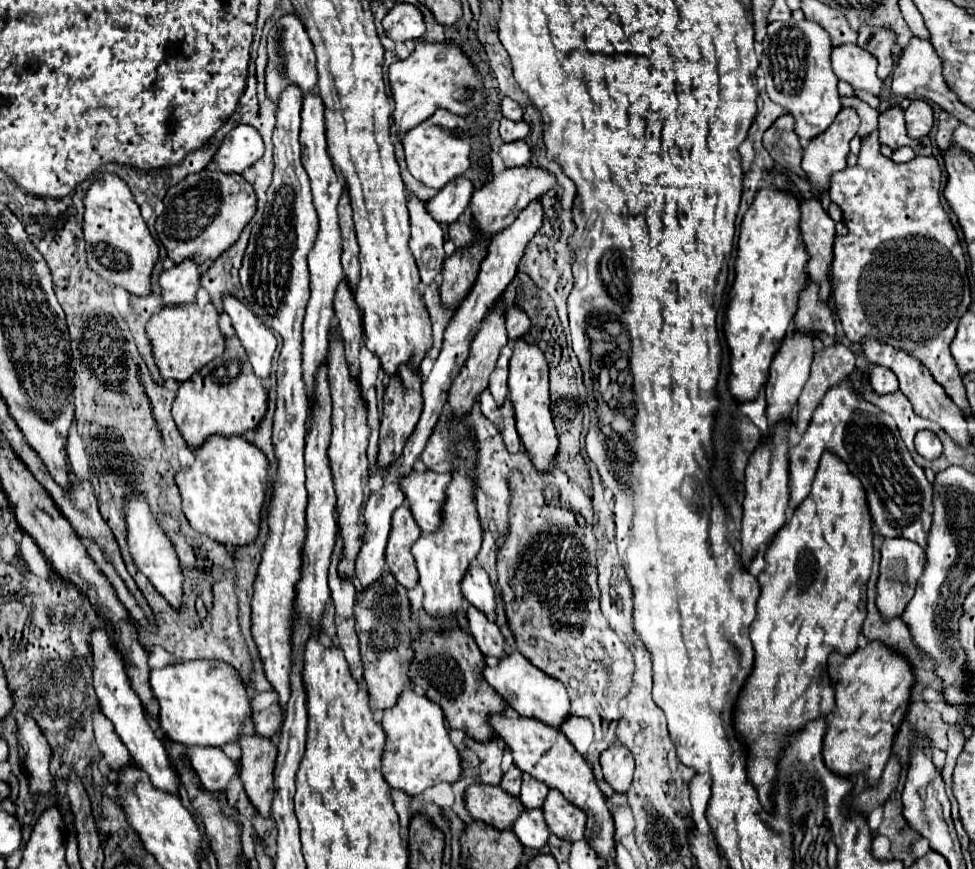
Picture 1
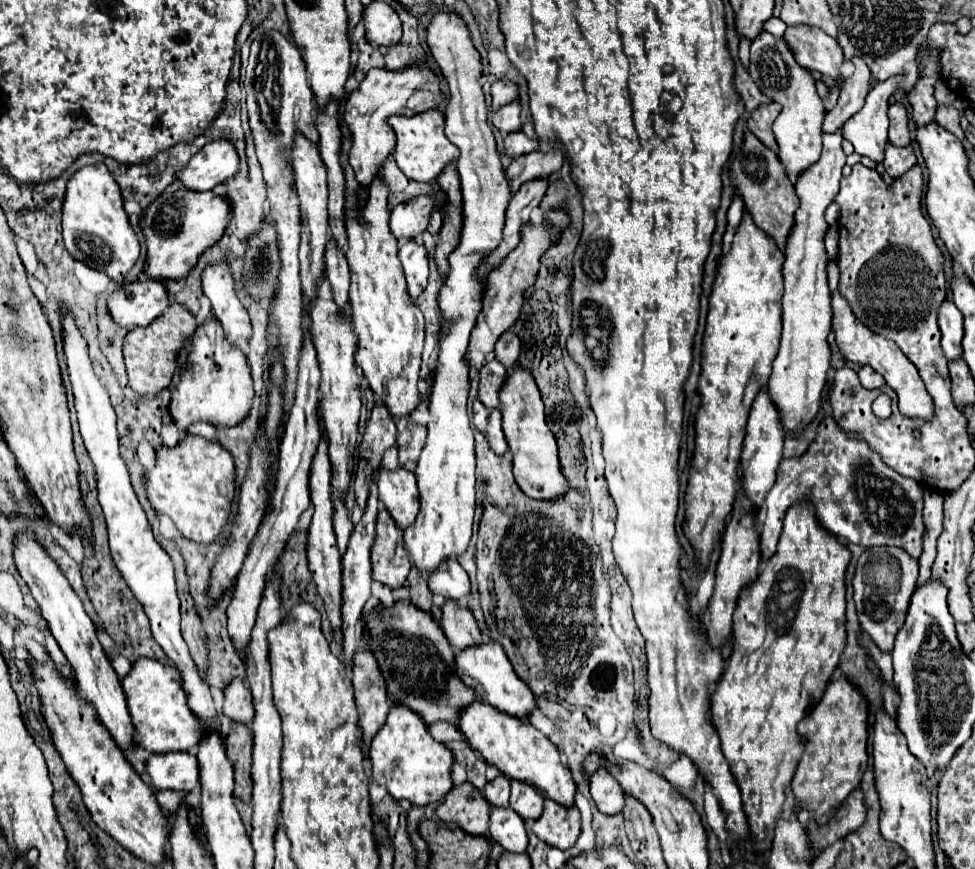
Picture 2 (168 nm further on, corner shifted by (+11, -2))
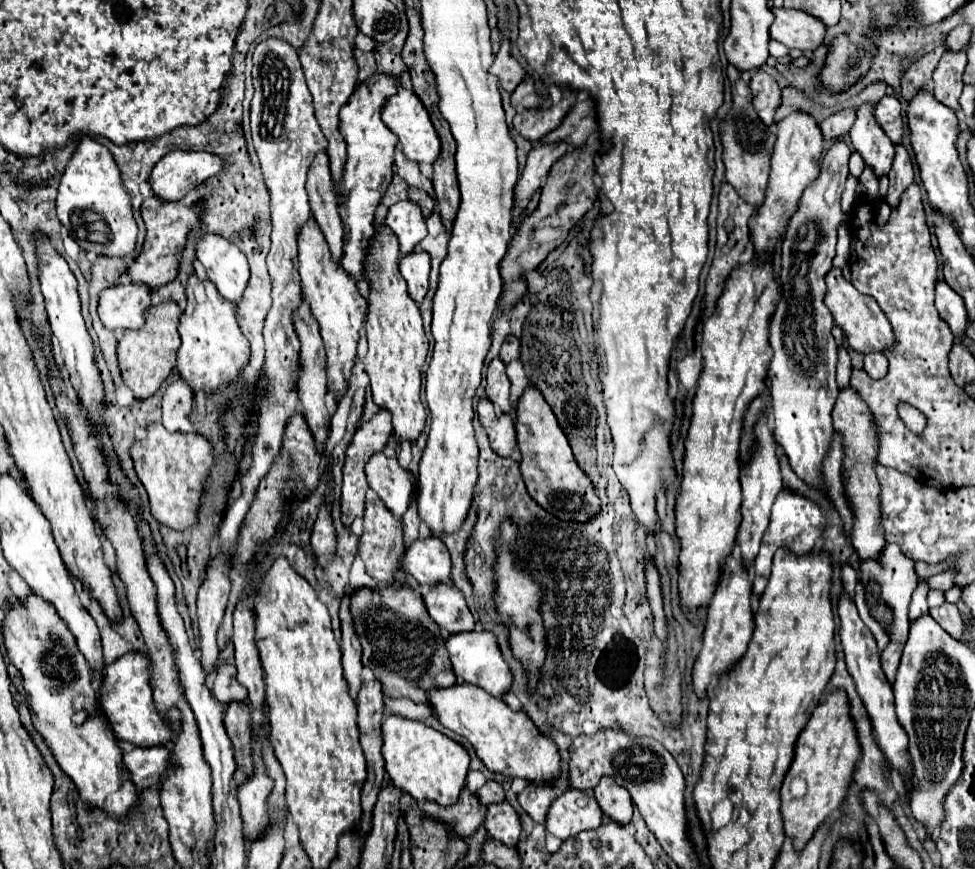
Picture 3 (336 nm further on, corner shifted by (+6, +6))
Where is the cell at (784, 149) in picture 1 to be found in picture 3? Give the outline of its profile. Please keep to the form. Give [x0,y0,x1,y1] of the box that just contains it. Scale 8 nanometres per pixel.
[750,70,782,126]

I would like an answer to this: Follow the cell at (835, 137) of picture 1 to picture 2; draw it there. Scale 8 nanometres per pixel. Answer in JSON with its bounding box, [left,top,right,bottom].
[767,130,845,436]

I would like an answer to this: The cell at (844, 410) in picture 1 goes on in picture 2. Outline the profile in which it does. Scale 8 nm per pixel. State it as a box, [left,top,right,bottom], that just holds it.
[759,418,923,562]

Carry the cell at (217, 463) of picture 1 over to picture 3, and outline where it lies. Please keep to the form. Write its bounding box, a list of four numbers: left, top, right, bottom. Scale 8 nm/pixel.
[132,424,216,530]

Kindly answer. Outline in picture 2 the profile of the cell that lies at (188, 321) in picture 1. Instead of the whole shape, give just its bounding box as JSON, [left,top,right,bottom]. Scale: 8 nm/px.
[123,304,197,396]

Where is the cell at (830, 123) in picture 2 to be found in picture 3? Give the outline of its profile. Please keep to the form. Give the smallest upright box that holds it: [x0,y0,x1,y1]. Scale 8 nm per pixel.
[820,108,856,140]

